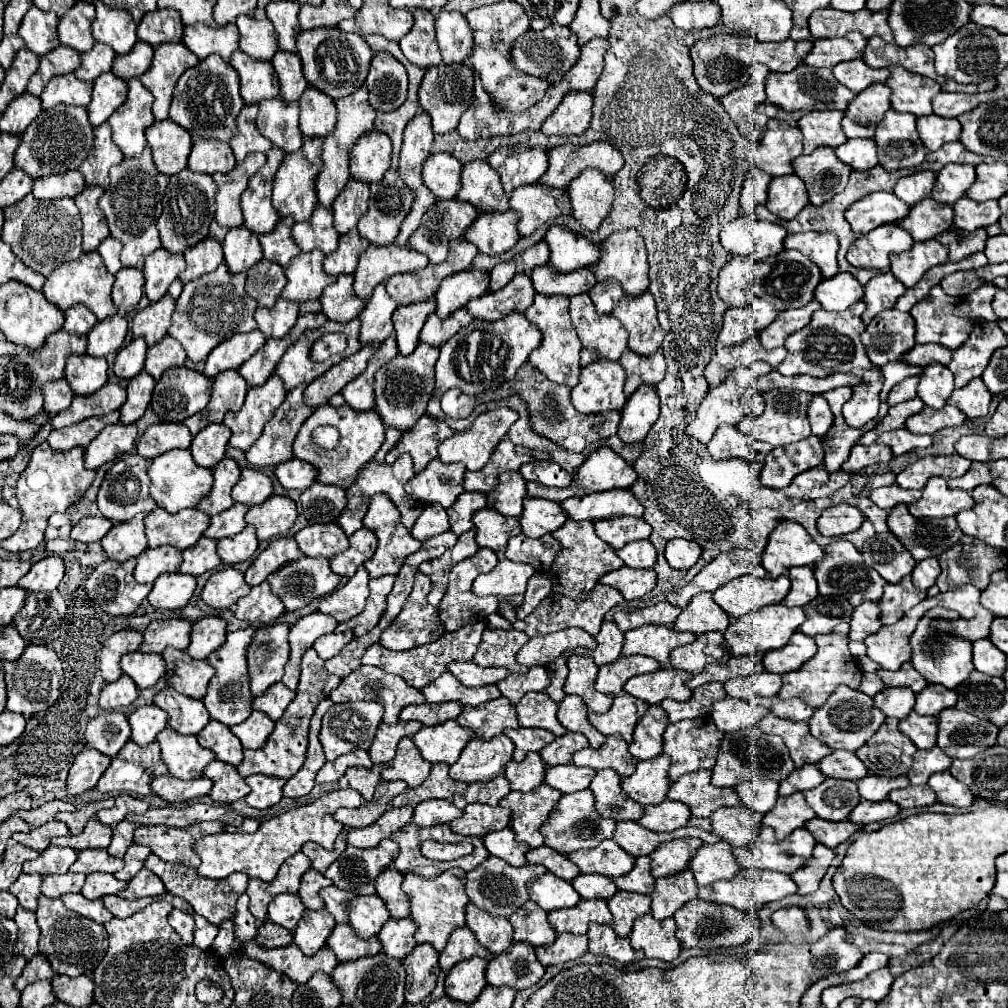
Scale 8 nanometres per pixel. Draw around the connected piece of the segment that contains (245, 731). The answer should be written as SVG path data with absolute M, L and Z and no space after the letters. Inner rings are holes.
M253 710L251 716L245 722L233 726L231 732L241 740L243 748L257 750L257 748L263 748L267 744L267 738L273 732L273 726L275 724L273 724L273 720L269 720L269 716Z

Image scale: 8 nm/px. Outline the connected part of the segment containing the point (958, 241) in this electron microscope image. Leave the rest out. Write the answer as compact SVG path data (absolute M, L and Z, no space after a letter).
M979 228L977 232L969 232L969 234L957 232L957 230L949 230L949 232L939 234L935 240L941 242L943 246L947 246L951 262L959 262L961 258L985 248L987 232L983 228Z

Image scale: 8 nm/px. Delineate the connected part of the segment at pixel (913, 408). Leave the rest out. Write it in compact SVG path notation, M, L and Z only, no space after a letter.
M913 398L913 400L907 400L903 404L897 404L897 406L891 406L887 416L869 432L865 432L865 436L861 436L861 444L871 444L877 440L877 436L881 436L883 432L891 432L891 430L897 430L897 428L903 428L905 426L905 420L917 412L923 410L923 400L921 398Z

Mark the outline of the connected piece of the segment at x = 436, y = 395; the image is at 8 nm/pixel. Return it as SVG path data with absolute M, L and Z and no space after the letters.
M511 312L495 322L485 320L469 322L439 348L439 360L435 366L435 390L427 404L427 416L433 416L435 420L447 418L443 410L437 410L437 404L441 394L445 394L451 388L459 388L465 394L477 394L501 386L501 382L515 376L519 366L535 348L539 348L539 344L541 344L539 328L519 312Z

